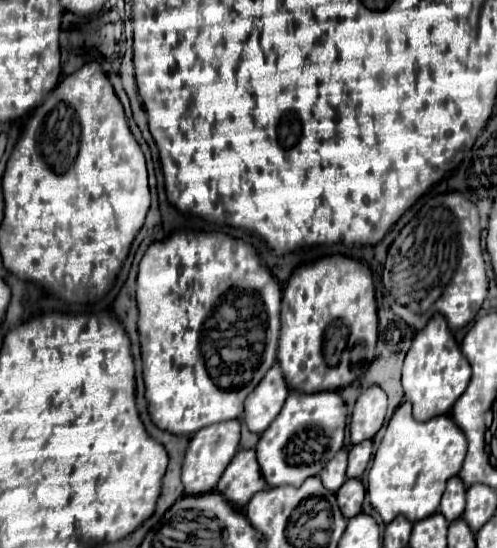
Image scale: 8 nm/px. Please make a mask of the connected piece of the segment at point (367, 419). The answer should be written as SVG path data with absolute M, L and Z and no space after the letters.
M371 385L363 391L353 407L349 431L351 443L361 443L363 439L373 439L381 429L387 413L387 393L379 385Z

